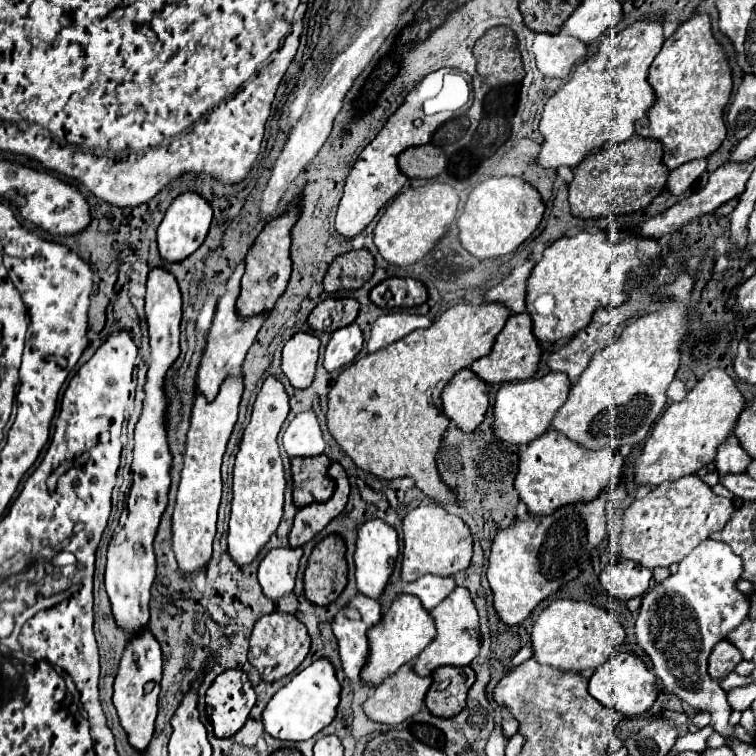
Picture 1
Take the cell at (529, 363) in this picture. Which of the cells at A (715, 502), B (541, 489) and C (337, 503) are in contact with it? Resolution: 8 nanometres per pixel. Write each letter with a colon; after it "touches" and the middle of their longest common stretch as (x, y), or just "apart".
A: apart
B: apart
C: apart

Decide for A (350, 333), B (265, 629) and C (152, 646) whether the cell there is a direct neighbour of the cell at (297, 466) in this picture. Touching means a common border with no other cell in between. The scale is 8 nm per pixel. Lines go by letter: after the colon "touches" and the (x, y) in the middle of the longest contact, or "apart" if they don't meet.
A: apart
B: apart
C: apart

